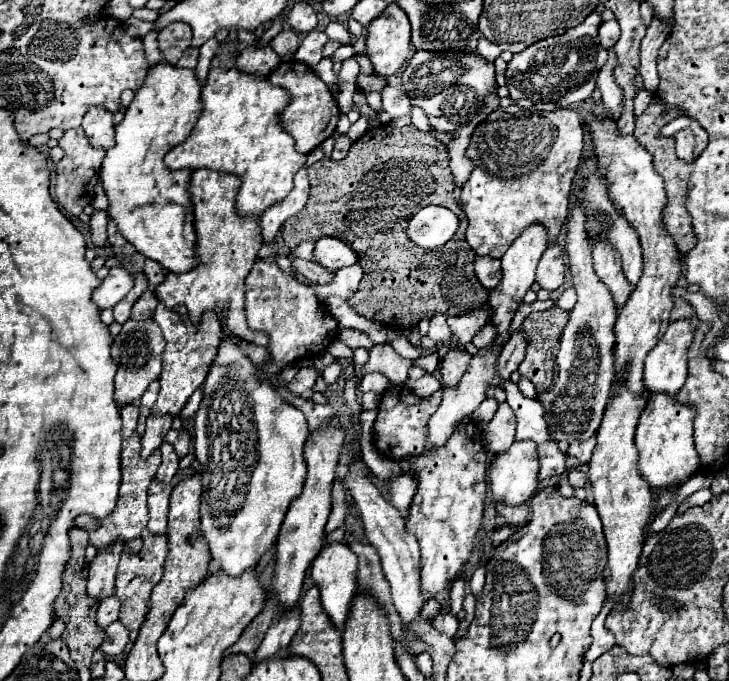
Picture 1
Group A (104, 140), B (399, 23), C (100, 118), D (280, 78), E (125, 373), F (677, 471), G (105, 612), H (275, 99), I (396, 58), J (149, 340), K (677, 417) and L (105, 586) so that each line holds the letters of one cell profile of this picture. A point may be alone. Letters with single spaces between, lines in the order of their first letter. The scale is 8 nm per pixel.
A C
B I
D
E J
F K
G
H
L

